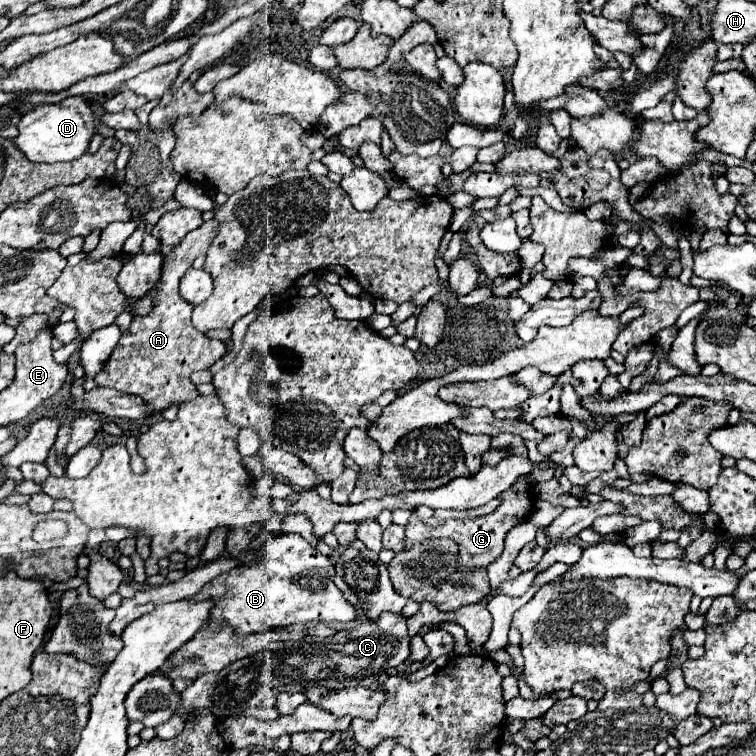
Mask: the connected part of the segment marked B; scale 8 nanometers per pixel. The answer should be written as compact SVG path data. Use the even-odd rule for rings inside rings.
M282 533L272 537L264 549L262 549L262 561L258 565L238 565L228 573L218 575L216 579L212 579L210 583L206 583L202 587L202 591L198 595L194 595L194 599L212 599L214 607L210 613L210 623L220 623L220 621L228 621L228 625L234 627L236 635L250 635L250 633L262 633L262 631L270 631L274 627L286 627L286 625L294 625L294 623L350 623L358 617L358 611L348 605L344 601L344 595L340 593L340 589L334 585L334 565L332 561L322 555L316 547L308 545L308 541L304 541L304 537L300 537L298 533Z

